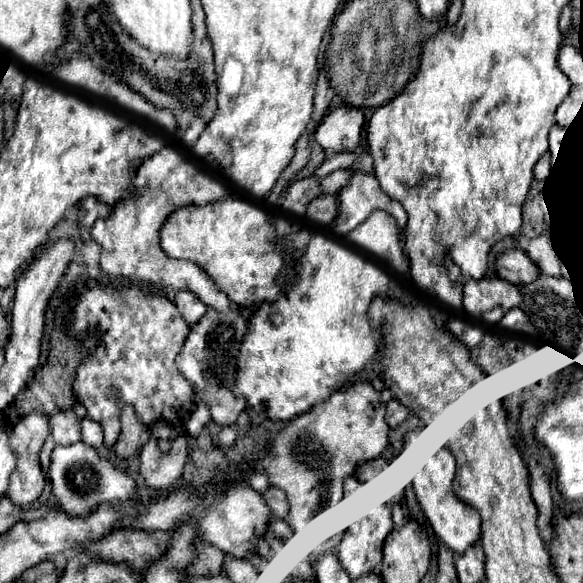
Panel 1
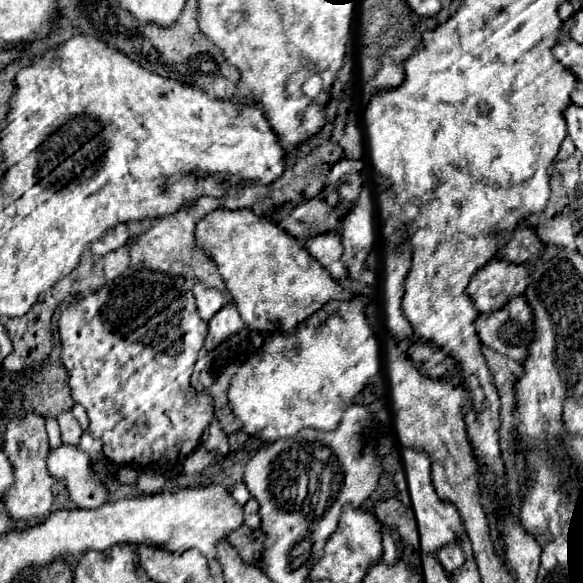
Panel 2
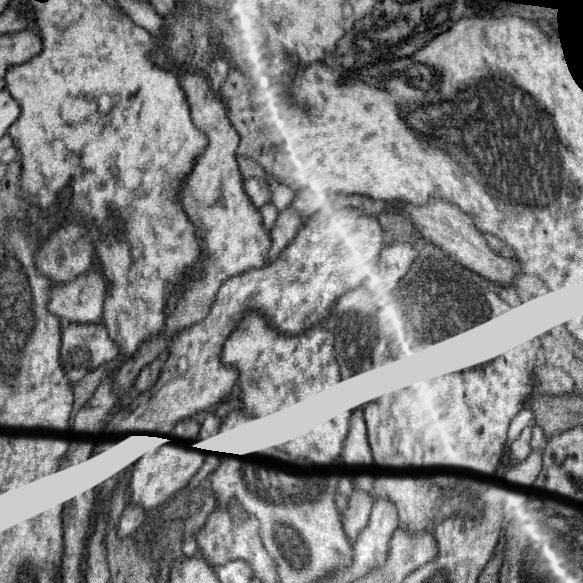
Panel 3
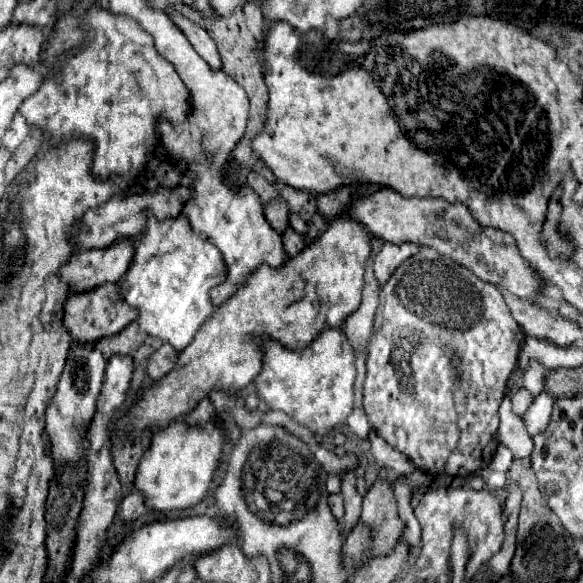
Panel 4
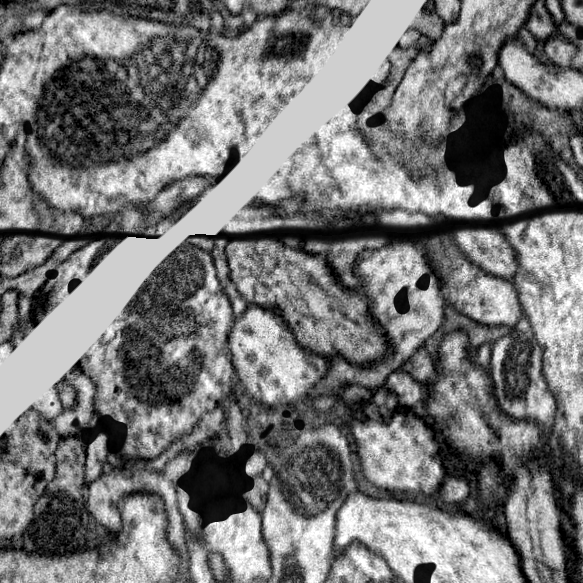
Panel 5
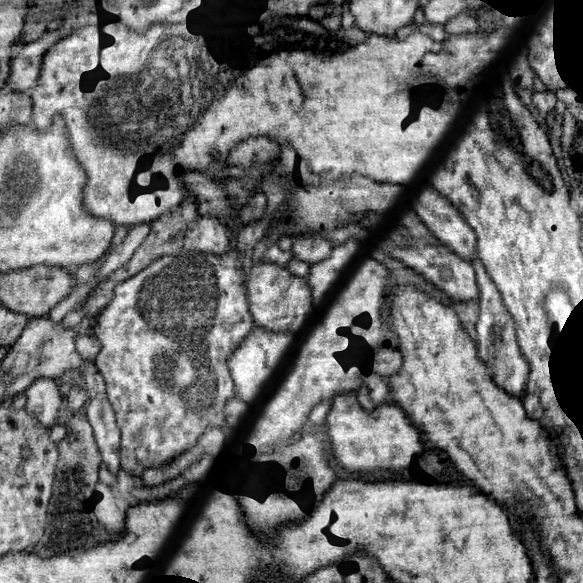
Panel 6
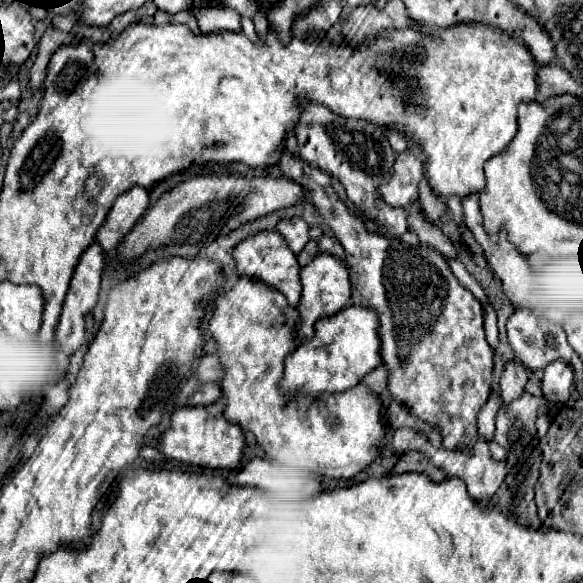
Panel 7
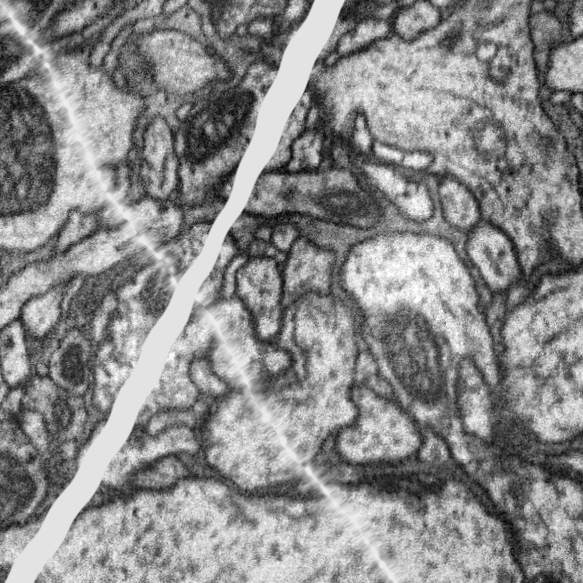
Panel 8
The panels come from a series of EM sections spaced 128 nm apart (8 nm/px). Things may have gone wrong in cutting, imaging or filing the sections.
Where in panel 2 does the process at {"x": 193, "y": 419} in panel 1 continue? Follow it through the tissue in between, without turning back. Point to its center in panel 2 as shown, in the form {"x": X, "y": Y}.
{"x": 214, "y": 439}

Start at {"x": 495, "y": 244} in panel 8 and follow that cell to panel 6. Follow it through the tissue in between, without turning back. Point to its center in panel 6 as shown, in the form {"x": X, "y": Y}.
{"x": 499, "y": 350}

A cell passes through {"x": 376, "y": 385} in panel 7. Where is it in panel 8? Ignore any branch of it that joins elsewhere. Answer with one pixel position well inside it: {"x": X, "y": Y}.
{"x": 210, "y": 384}

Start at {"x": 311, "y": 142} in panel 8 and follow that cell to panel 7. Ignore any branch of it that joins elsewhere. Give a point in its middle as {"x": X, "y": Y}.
{"x": 431, "y": 335}

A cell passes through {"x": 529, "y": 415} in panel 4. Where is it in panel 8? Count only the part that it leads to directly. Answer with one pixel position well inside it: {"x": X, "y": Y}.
{"x": 15, "y": 359}

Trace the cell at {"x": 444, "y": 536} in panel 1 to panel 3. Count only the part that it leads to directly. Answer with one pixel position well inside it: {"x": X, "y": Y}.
{"x": 170, "y": 459}

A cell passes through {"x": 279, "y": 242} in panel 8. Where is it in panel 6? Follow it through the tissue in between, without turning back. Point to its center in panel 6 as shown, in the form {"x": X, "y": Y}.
{"x": 313, "y": 250}

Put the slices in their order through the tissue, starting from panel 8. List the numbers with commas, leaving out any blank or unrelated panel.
8, 7, 6, 5, 4, 3, 2, 1

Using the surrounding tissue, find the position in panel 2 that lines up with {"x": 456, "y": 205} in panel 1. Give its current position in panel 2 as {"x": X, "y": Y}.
{"x": 470, "y": 197}

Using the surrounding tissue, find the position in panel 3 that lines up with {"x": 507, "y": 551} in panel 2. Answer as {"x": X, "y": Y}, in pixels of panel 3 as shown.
{"x": 77, "y": 536}

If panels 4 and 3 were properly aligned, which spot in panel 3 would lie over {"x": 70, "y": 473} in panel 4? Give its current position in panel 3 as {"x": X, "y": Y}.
{"x": 73, "y": 449}

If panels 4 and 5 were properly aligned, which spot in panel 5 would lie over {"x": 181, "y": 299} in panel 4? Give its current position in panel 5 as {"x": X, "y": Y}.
{"x": 414, "y": 295}

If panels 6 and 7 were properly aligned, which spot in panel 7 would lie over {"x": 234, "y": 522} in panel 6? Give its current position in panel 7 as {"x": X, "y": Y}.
{"x": 324, "y": 538}

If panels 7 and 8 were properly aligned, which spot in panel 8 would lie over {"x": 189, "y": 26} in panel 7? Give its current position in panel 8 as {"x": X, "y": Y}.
{"x": 397, "y": 25}

